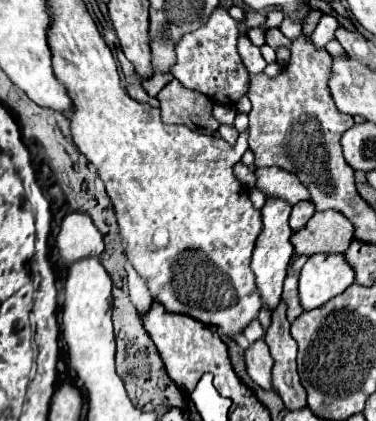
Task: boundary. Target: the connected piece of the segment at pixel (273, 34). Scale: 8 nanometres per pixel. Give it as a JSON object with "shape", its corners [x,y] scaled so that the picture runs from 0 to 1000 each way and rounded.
{"shape":[[[713,69],[707,74],[707,102],[723,112],[723,116],[739,116],[739,112],[771,112],[771,93],[761,93],[745,69]]]}

